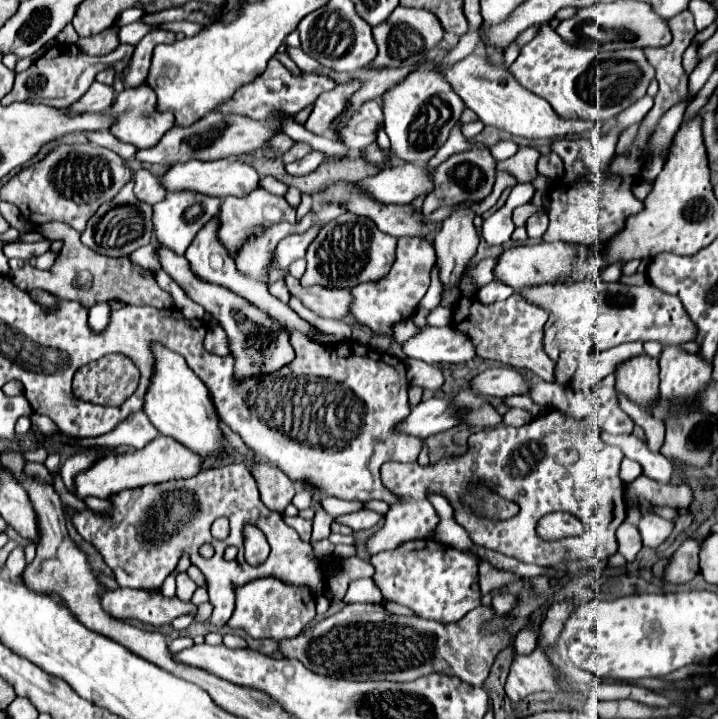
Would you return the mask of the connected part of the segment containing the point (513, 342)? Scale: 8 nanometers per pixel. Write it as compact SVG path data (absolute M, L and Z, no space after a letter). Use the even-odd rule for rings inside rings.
M464 294L454 304L450 326L470 338L478 358L498 360L514 368L528 368L542 380L554 380L552 376L554 362L548 360L548 356L542 350L542 332L544 332L546 320L548 320L548 314L542 308L528 304L520 294L512 294L508 300L494 302L494 304L482 304L474 294ZM512 308L514 308L514 314L518 316L512 316Z

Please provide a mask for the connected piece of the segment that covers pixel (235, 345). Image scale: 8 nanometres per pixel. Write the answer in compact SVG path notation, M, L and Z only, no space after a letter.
M158 248L156 256L160 260L162 270L168 276L172 276L180 284L180 288L196 304L204 306L206 312L210 312L214 318L218 318L220 326L228 334L230 352L236 356L236 372L240 372L240 376L254 376L254 374L260 376L260 372L276 372L276 368L282 368L284 364L288 364L288 360L292 360L294 350L290 348L288 334L284 332L284 328L278 322L272 322L266 312L258 310L256 306L252 306L250 302L246 302L242 296L234 294L232 290L228 290L220 284L210 284L210 282L198 278L190 270L190 264L184 256L172 254L168 248Z

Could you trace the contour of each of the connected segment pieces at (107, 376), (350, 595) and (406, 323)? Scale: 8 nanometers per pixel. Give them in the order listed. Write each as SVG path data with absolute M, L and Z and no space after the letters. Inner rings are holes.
M112 354L82 366L74 376L74 394L80 400L116 406L128 400L138 386L140 370L122 354ZM118 370L118 380L116 380Z
M362 578L362 580L354 580L346 592L346 598L344 598L346 604L350 602L366 602L366 604L380 604L382 598L380 598L380 590L378 586L374 584L372 578Z
M411 317L394 325L392 330L395 340L401 344L418 333L418 328L415 326Z

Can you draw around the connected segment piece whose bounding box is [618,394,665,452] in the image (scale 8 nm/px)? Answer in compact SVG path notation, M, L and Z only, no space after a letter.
M618 394L618 401L620 408L632 418L636 425L644 430L645 440L650 450L659 452L665 438L664 422L644 412L622 394Z

